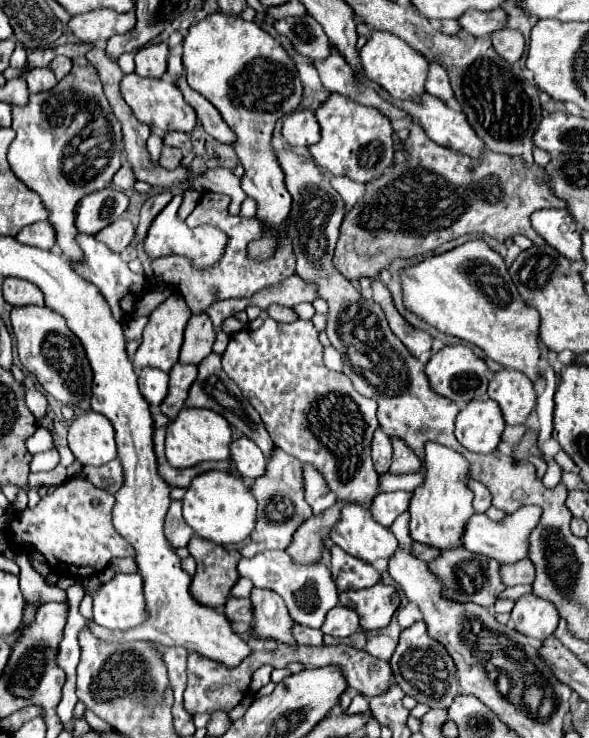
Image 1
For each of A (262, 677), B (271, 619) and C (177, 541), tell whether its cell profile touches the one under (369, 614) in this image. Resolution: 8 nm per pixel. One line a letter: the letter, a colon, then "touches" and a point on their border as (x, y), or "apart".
A: apart
B: apart
C: apart

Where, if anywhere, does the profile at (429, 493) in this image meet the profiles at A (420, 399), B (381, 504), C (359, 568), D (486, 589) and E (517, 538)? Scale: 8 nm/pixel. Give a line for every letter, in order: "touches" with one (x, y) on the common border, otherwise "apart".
A: touches (436, 443)
B: touches (410, 501)
C: apart
D: touches (450, 549)
E: touches (465, 529)

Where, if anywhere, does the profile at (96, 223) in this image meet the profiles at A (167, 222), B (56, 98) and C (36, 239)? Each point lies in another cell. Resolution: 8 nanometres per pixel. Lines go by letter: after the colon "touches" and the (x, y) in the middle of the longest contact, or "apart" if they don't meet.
A: apart
B: touches (77, 203)
C: apart

